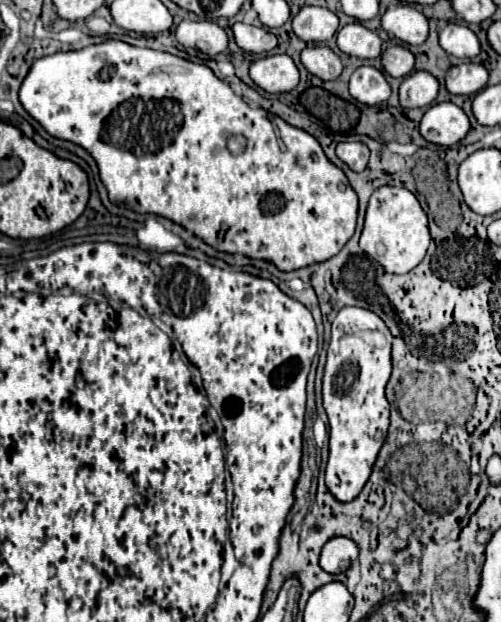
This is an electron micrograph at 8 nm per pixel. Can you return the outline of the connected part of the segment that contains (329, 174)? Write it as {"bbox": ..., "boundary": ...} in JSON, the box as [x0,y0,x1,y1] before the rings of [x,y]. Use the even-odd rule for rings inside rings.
{"bbox":[19,39,357,271],"boundary":[[[109,39],[97,45],[89,45],[83,47],[79,51],[67,51],[67,53],[53,53],[53,55],[45,55],[37,61],[33,61],[33,65],[29,67],[21,87],[19,87],[19,101],[23,105],[23,109],[41,123],[41,127],[57,137],[57,139],[65,139],[71,141],[79,147],[83,147],[97,163],[99,167],[99,177],[109,193],[109,201],[115,205],[125,205],[137,213],[153,213],[153,215],[161,215],[165,219],[171,219],[173,223],[181,225],[183,229],[191,231],[195,237],[203,239],[207,245],[211,245],[215,251],[225,251],[231,255],[245,255],[251,259],[261,259],[261,261],[269,261],[273,263],[279,271],[295,271],[313,263],[321,263],[331,259],[333,255],[337,255],[343,245],[353,237],[355,233],[355,223],[357,223],[357,195],[351,189],[345,173],[335,167],[323,153],[321,145],[317,143],[315,137],[311,137],[309,133],[305,133],[303,129],[291,127],[287,125],[283,119],[279,119],[277,115],[271,115],[263,109],[251,109],[241,97],[237,97],[231,87],[217,79],[215,73],[207,67],[207,65],[197,65],[191,61],[185,61],[181,57],[175,57],[171,53],[163,53],[163,51],[155,51],[155,49],[143,49],[143,47],[135,47],[129,45],[125,41],[117,41],[117,39]],[[105,65],[109,65],[109,71],[101,71]],[[229,135],[245,135],[249,139],[249,145],[245,149],[245,153],[241,155],[231,155],[227,149],[227,137]]]}

